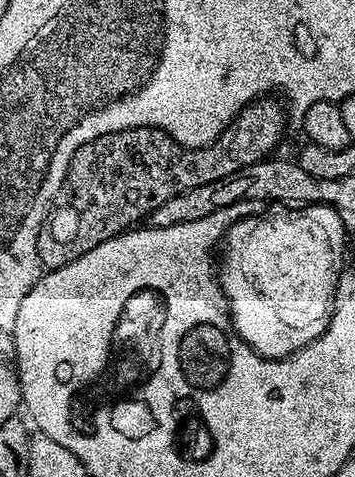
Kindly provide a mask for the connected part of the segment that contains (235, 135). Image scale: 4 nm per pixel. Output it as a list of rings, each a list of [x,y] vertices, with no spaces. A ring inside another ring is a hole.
[[[268,95],[250,102],[240,110],[234,118],[234,127],[220,134],[215,142],[202,149],[185,149],[173,137],[155,129],[152,125],[143,125],[137,129],[123,129],[102,135],[74,151],[68,158],[68,170],[62,173],[60,189],[52,200],[52,208],[40,225],[38,235],[38,259],[45,270],[61,269],[66,263],[74,263],[86,251],[94,251],[110,238],[118,236],[133,227],[139,226],[143,219],[151,218],[152,212],[166,199],[174,199],[174,195],[182,195],[182,191],[190,191],[194,187],[202,187],[202,183],[214,183],[223,177],[231,177],[239,169],[245,169],[255,161],[263,161],[276,149],[276,144],[284,137],[284,109],[279,100],[271,101]]]

